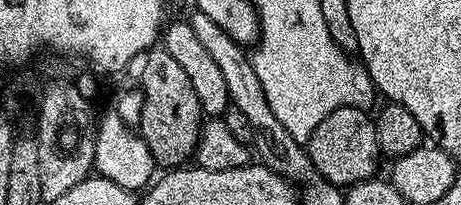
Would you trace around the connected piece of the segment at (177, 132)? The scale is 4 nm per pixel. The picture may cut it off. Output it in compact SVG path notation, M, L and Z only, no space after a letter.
M152 49L147 55L145 73L138 80L143 92L143 104L137 132L144 139L156 164L163 169L174 169L184 166L194 156L205 116L185 69L173 61L171 54L165 49Z

